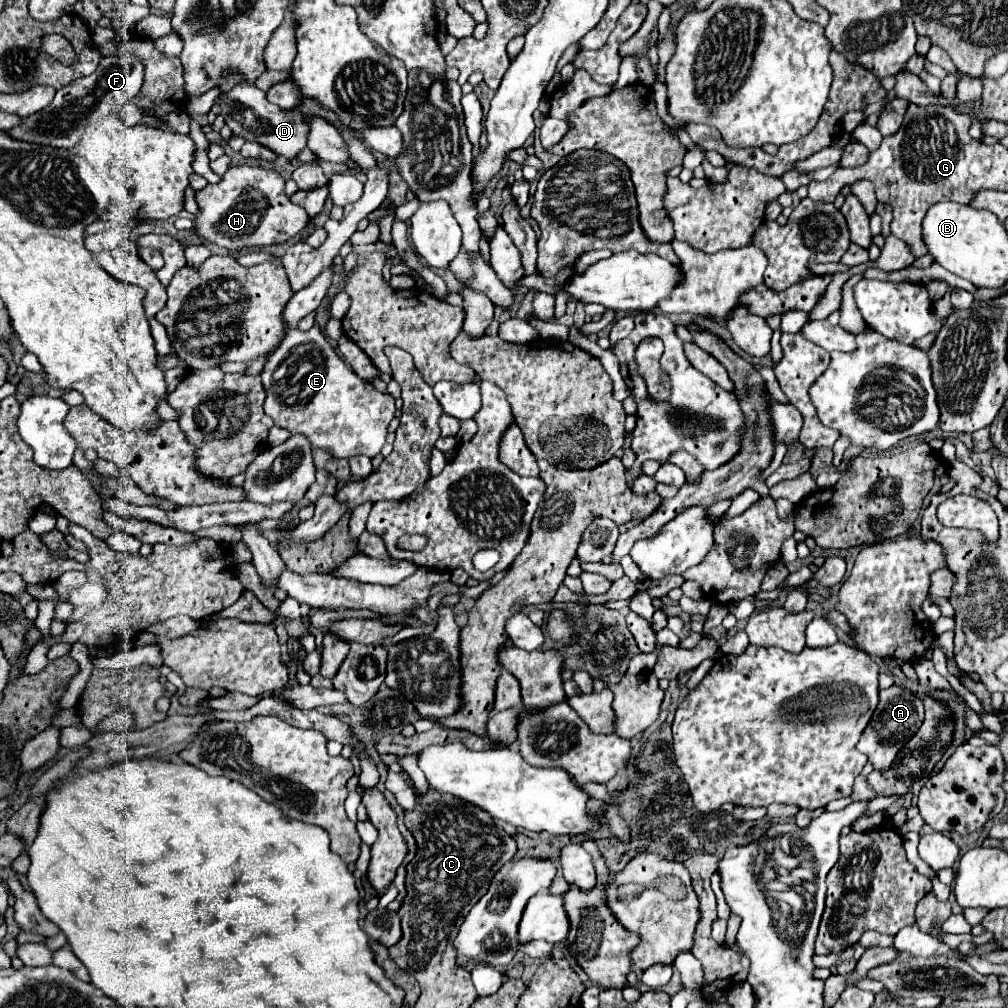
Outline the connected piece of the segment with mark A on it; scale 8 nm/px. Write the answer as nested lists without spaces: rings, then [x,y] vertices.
[[[895,684],[887,690],[881,690],[879,706],[877,706],[867,730],[861,734],[861,740],[857,742],[857,750],[869,758],[869,764],[875,770],[885,772],[885,770],[889,770],[897,752],[909,742],[909,738],[915,736],[915,732],[919,730],[921,724],[923,724],[923,702],[917,696],[913,696],[909,690]]]

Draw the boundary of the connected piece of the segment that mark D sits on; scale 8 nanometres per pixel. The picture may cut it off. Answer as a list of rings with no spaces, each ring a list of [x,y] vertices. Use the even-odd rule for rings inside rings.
[[[241,80],[241,82],[233,84],[231,90],[221,90],[219,86],[217,86],[217,90],[219,90],[217,106],[219,106],[219,110],[221,110],[221,116],[225,118],[225,126],[227,126],[233,134],[237,134],[237,136],[241,136],[241,138],[245,138],[245,140],[257,142],[257,144],[261,144],[261,146],[265,146],[265,148],[269,148],[269,150],[273,150],[275,154],[285,156],[285,158],[297,158],[297,154],[307,146],[307,126],[305,126],[303,114],[301,114],[297,108],[295,108],[295,110],[281,110],[279,106],[269,104],[267,98],[265,98],[265,92],[259,90],[259,88],[257,88],[253,82],[249,82],[249,80]]]

